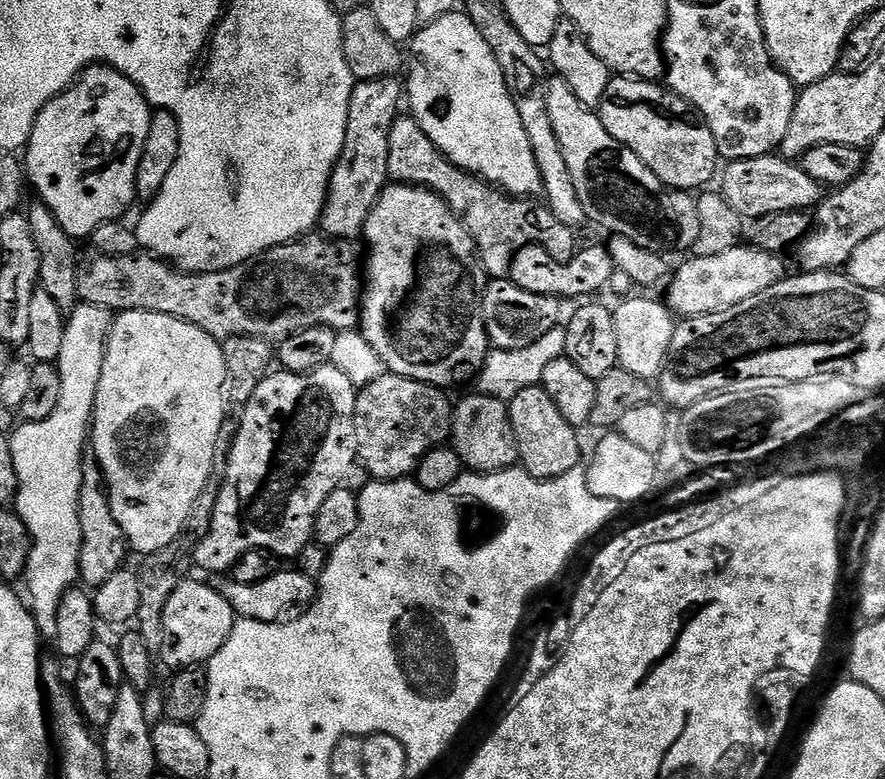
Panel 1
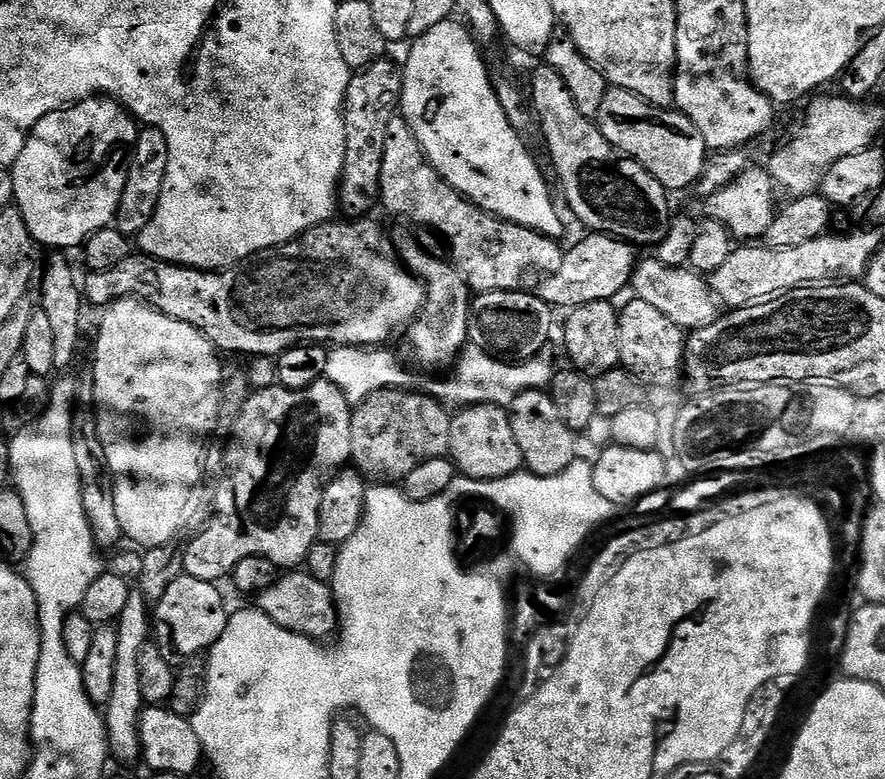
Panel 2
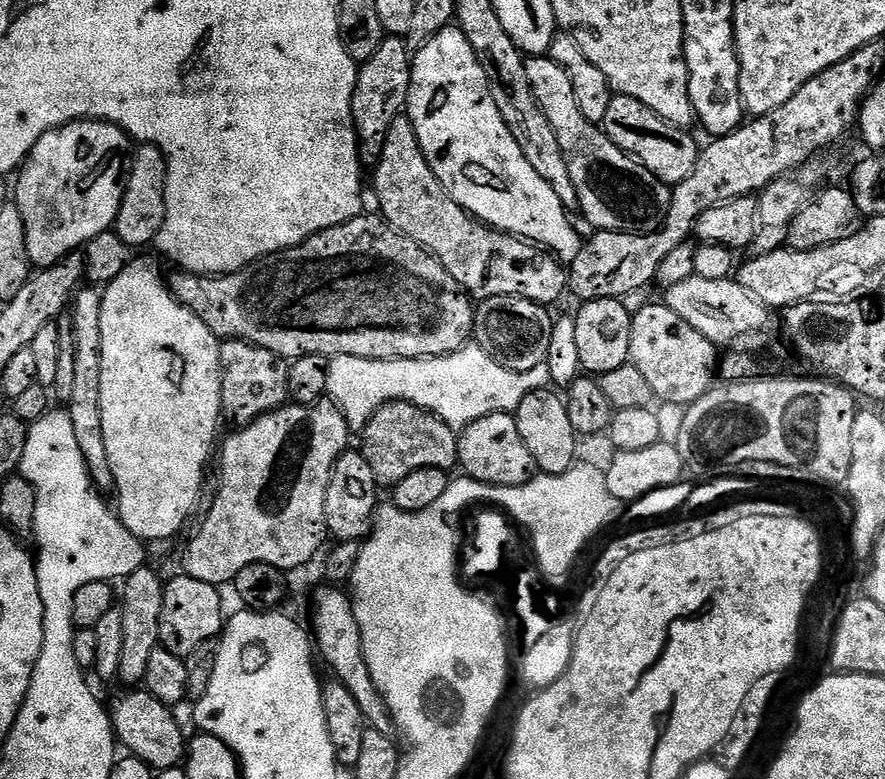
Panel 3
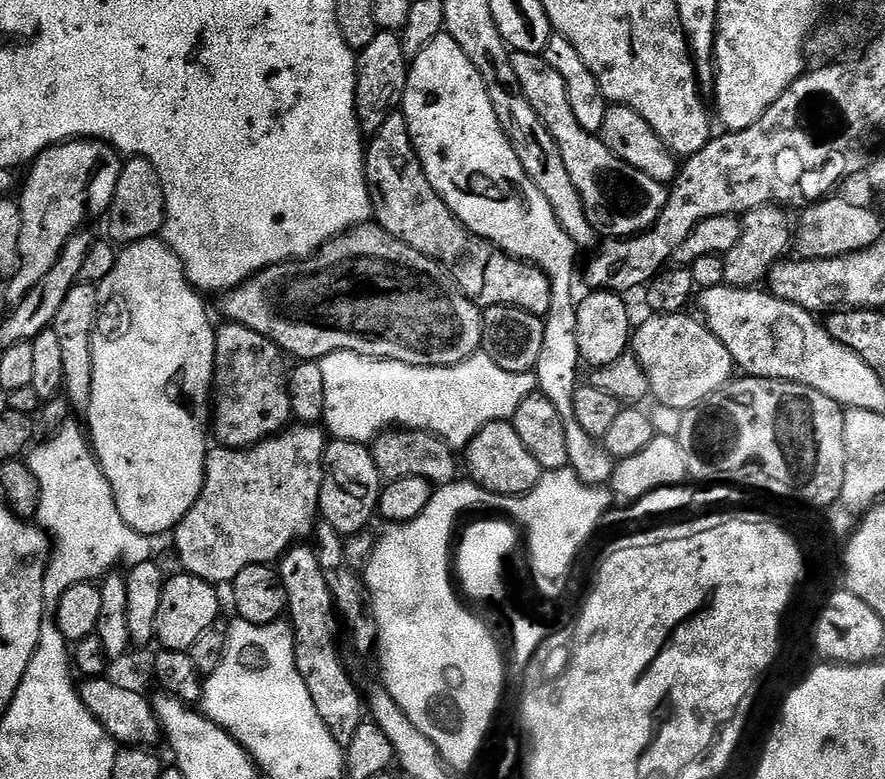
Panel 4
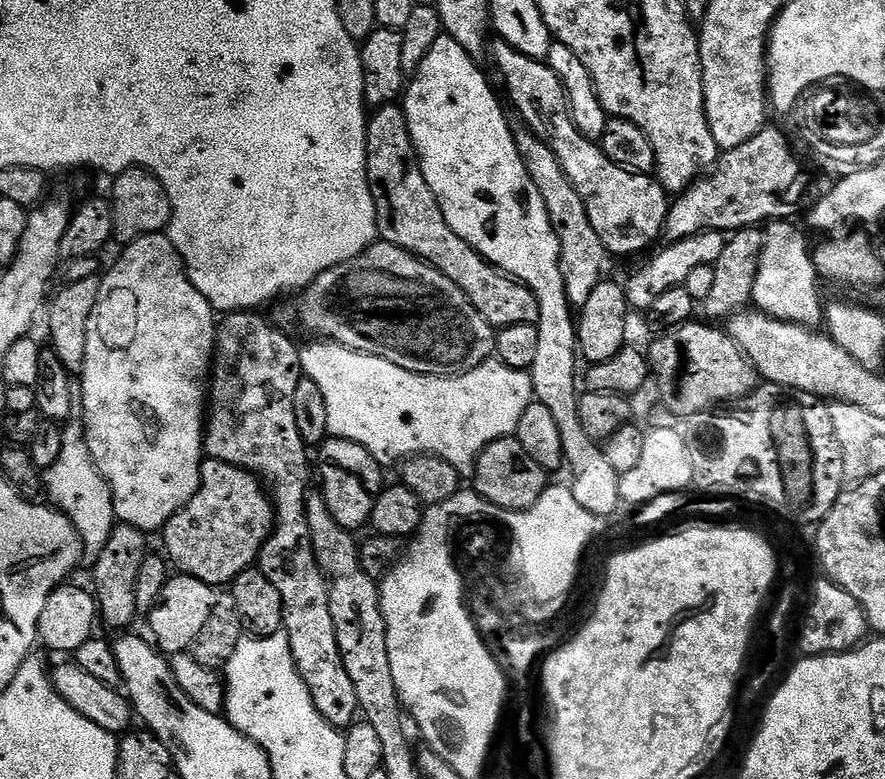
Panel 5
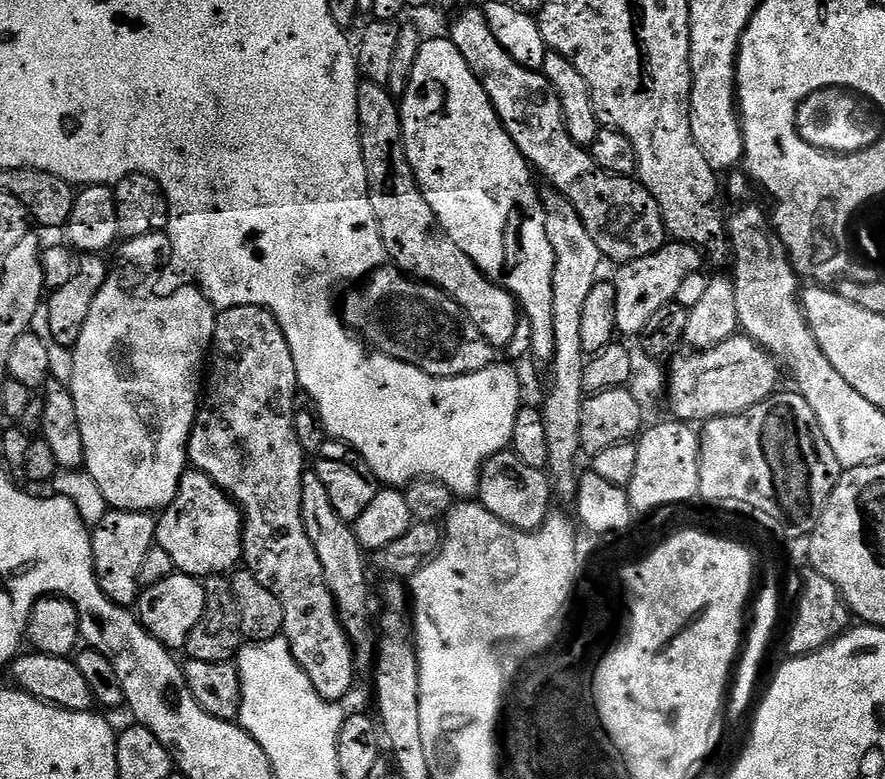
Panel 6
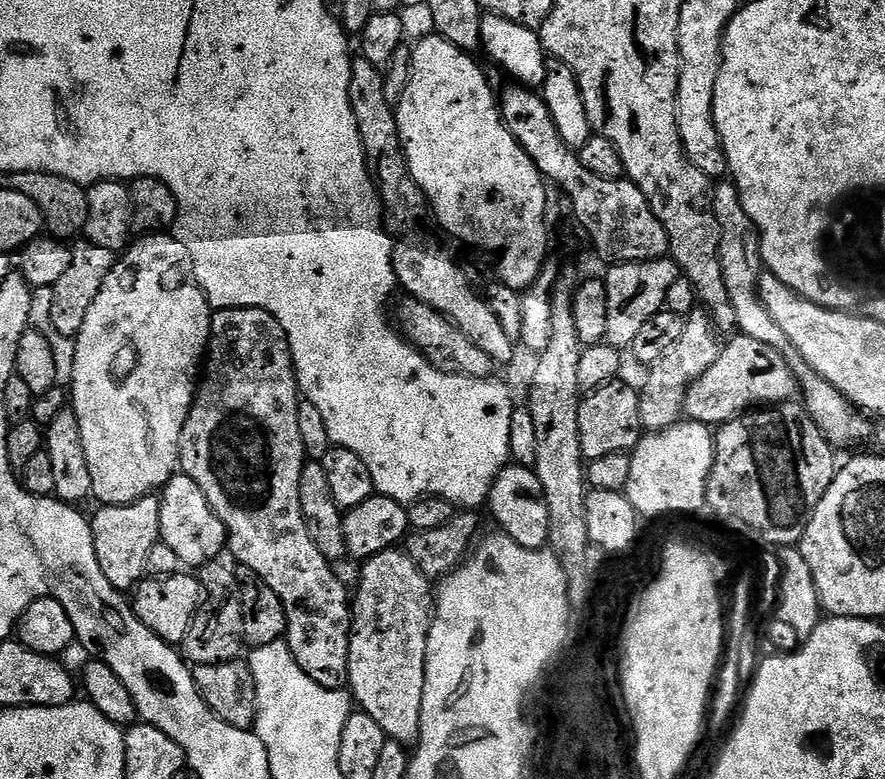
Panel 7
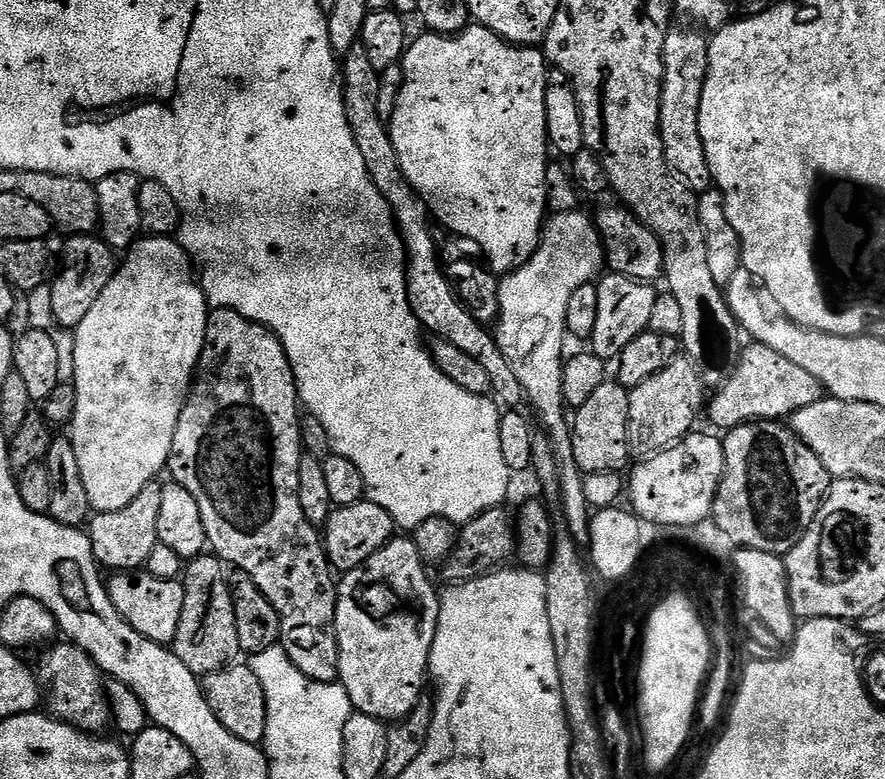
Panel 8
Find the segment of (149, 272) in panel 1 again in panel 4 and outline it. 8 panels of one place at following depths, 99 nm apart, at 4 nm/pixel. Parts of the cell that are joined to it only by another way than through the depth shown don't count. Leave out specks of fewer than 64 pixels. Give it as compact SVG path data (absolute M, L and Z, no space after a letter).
M375 222L360 224L357 228L352 228L350 231L334 237L323 248L319 248L315 254L308 256L305 260L288 260L285 264L275 264L260 272L255 272L245 284L227 293L221 300L224 300L221 302L220 308L224 311L223 319L225 321L241 324L266 338L270 338L270 342L277 344L284 353L297 361L314 360L319 362L335 352L353 352L363 356L372 356L375 360L397 360L410 366L430 366L431 368L434 366L454 366L458 362L469 360L472 356L477 355L484 343L482 309L473 300L466 298L464 291L453 282L451 276L436 261L431 260L426 254L414 250L406 242L394 238L394 234L390 234Z

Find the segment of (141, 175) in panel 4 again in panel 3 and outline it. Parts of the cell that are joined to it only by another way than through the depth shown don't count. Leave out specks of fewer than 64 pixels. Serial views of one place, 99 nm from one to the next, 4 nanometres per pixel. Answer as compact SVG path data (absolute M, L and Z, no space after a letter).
M140 144L132 152L132 163L128 166L128 178L122 198L122 206L116 215L114 231L129 250L136 250L143 244L151 245L156 235L162 230L166 218L166 178L168 177L168 160L160 148L152 144Z

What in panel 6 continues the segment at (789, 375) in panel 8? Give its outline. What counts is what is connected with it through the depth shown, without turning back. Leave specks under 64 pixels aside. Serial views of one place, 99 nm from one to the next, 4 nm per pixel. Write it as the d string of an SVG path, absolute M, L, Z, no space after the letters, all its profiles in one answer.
M737 334L718 346L687 354L689 356L673 355L672 370L670 366L667 373L666 404L672 407L671 415L681 422L733 416L750 410L777 391L780 372L776 369L773 353L746 335Z

